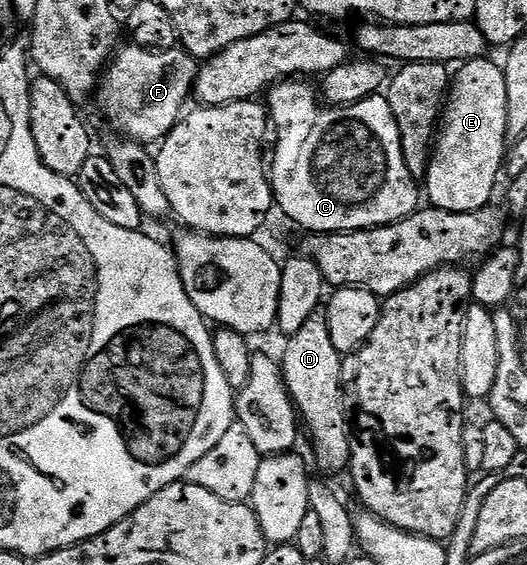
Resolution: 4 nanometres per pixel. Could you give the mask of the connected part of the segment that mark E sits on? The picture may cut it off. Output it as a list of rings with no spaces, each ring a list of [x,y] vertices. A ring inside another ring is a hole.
[[[489,58],[462,63],[452,77],[429,168],[423,177],[423,192],[428,203],[444,212],[481,212],[493,196],[497,176],[499,180],[503,172],[507,155],[506,130],[504,67],[500,63],[492,64]]]

